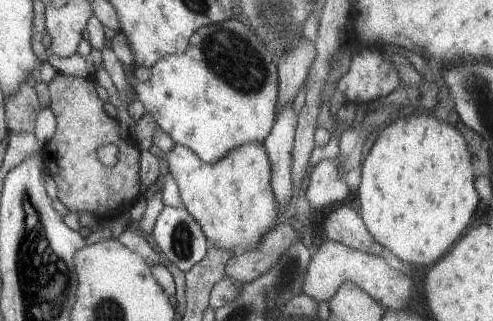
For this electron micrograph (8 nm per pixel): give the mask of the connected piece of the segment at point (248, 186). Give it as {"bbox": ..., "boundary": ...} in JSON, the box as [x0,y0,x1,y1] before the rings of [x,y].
{"bbox":[166,144,280,255],"boundary":[[[179,144],[166,157],[182,207],[198,223],[209,245],[234,255],[260,244],[280,215],[270,188],[270,163],[262,144],[242,145],[214,164],[203,163]]]}

